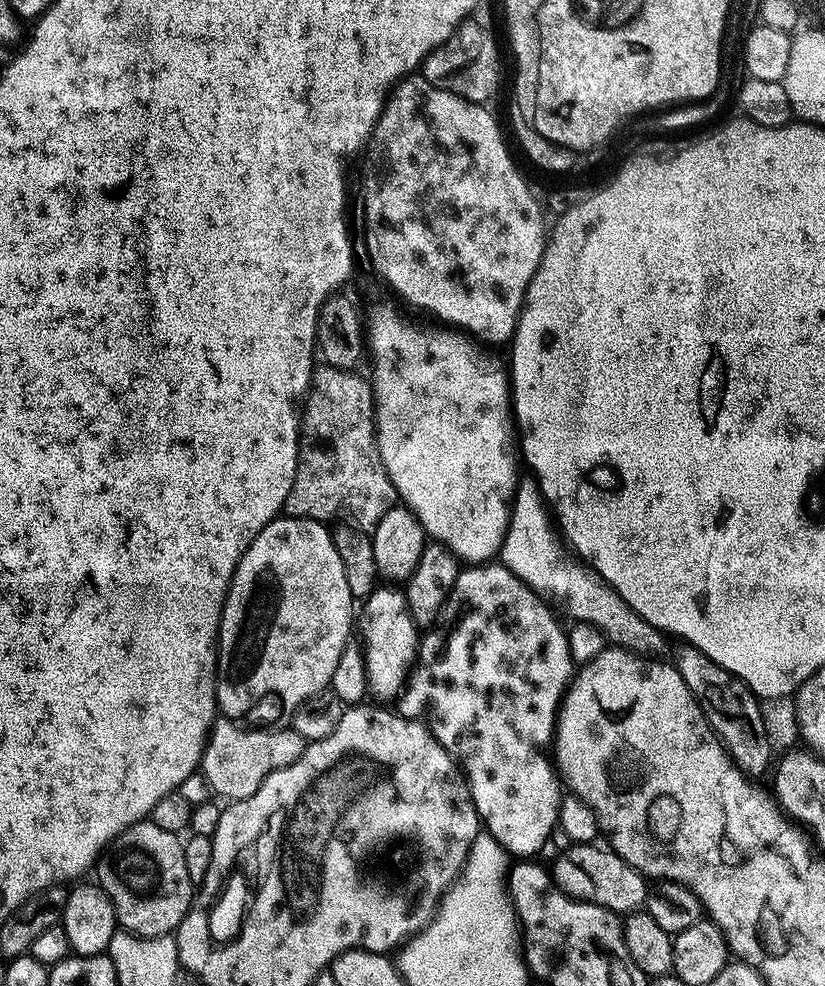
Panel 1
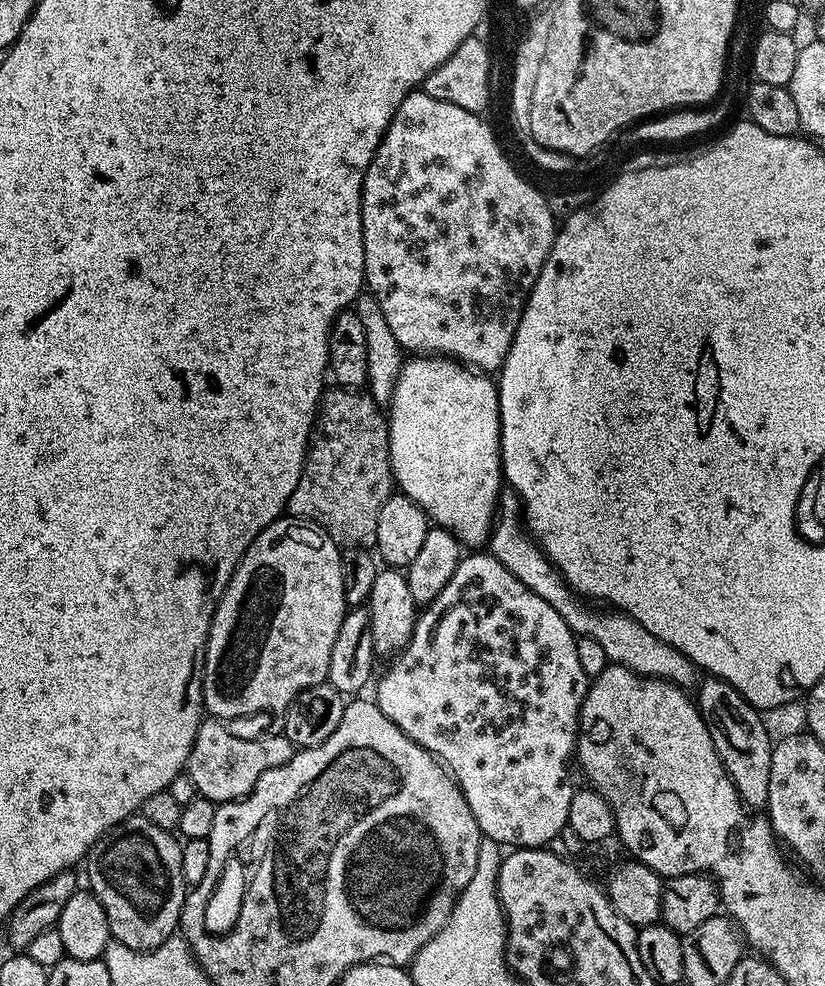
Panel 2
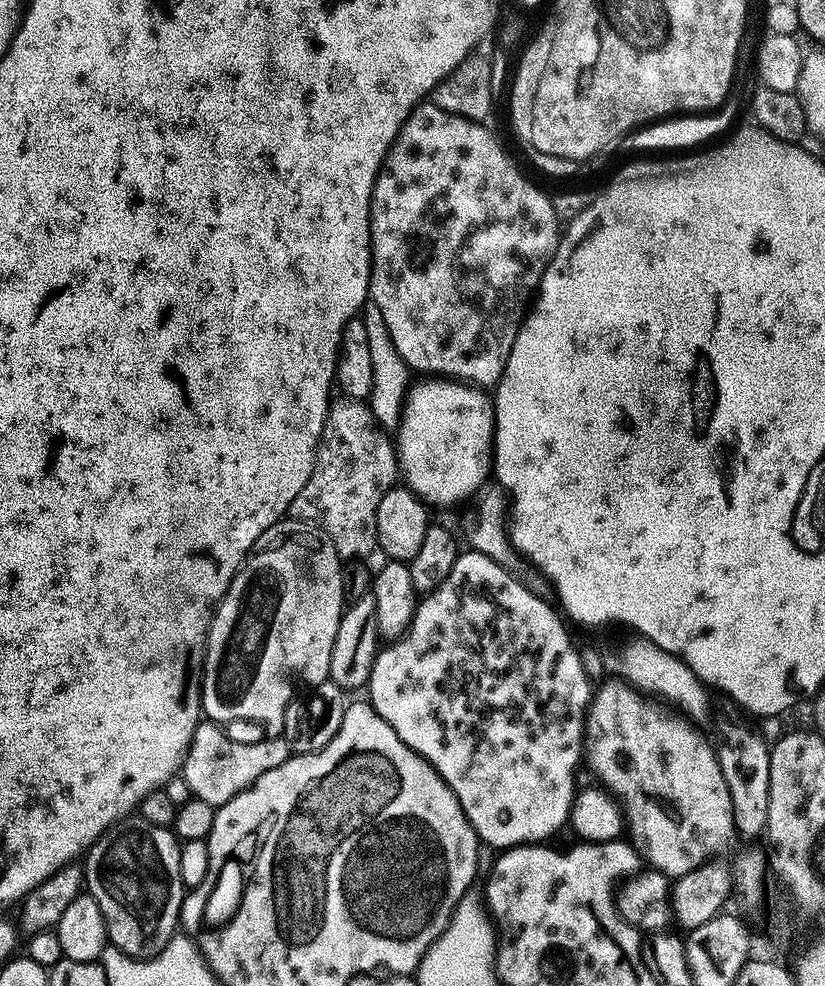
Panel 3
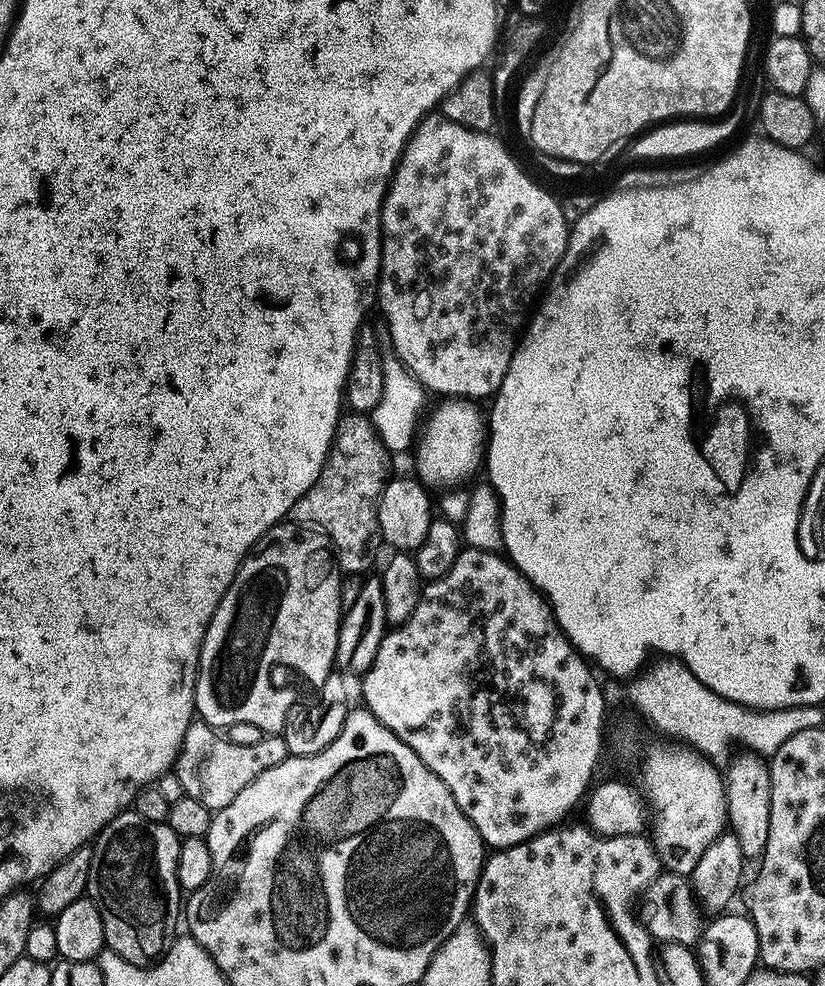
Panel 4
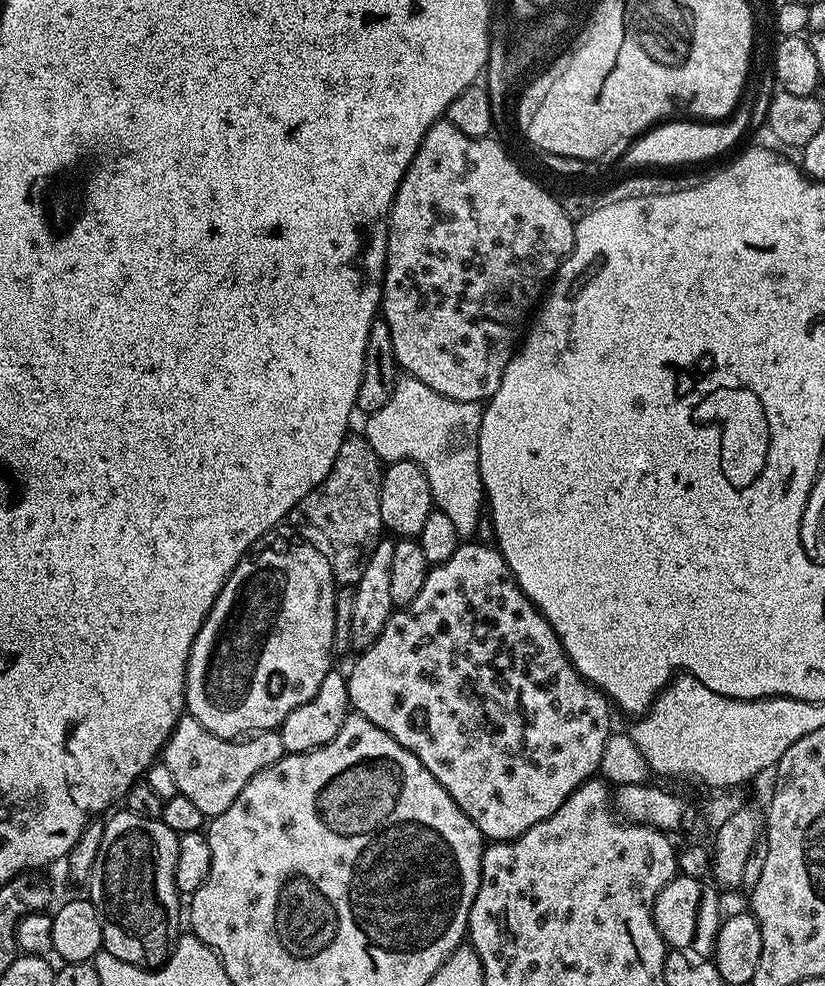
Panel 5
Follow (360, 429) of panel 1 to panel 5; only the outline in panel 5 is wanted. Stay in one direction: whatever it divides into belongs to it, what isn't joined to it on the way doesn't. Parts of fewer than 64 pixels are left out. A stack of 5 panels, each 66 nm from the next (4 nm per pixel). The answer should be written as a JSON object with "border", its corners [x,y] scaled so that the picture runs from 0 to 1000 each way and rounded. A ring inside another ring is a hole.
{"border":[[[423,441],[405,465],[400,481],[361,512],[361,520],[377,539],[389,549],[398,548],[402,560],[396,566],[402,571],[402,585],[408,593],[430,594],[444,578],[444,570],[451,561],[451,553],[462,547],[467,539],[461,520],[461,498],[465,488],[465,475],[458,460],[450,455],[445,447]]]}

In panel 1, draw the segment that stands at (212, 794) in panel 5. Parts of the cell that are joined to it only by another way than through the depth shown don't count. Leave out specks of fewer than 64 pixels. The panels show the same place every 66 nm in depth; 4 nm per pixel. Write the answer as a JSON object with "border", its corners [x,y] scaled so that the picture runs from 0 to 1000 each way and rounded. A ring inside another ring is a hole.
{"border":[[[267,728],[258,733],[257,740],[252,744],[245,768],[245,784],[252,793],[256,802],[263,808],[273,807],[273,812],[297,811],[318,797],[318,793],[332,781],[342,781],[352,777],[368,764],[371,753],[353,736],[344,738],[285,738],[282,731],[276,728]]]}

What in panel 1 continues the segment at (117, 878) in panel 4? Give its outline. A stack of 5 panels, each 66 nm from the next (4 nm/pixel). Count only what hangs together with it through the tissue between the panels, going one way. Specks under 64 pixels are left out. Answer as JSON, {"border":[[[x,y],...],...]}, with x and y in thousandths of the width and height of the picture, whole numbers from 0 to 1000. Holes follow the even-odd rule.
{"border":[[[183,834],[159,836],[126,861],[115,877],[115,891],[121,902],[133,911],[141,924],[142,938],[149,944],[171,951],[188,951],[212,946],[229,921],[235,916],[235,898],[225,883],[225,870],[219,849],[212,844],[195,842]]]}

